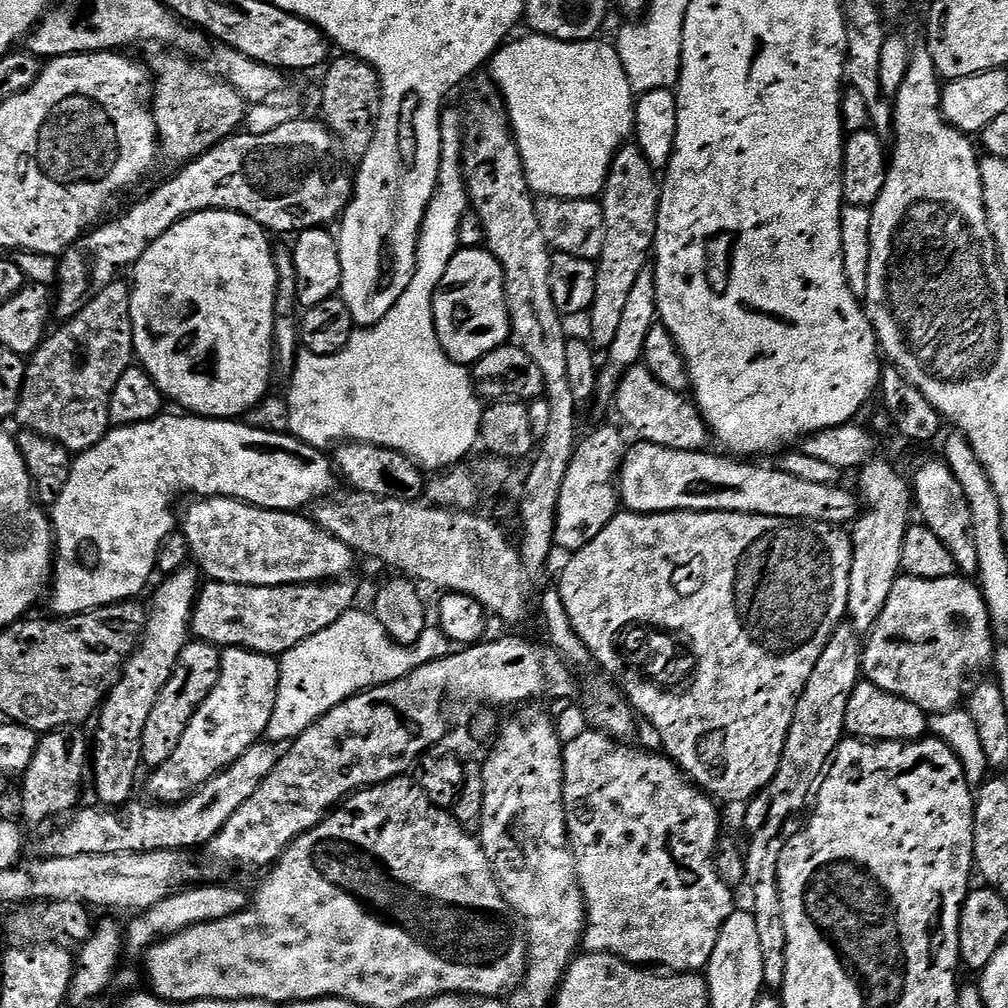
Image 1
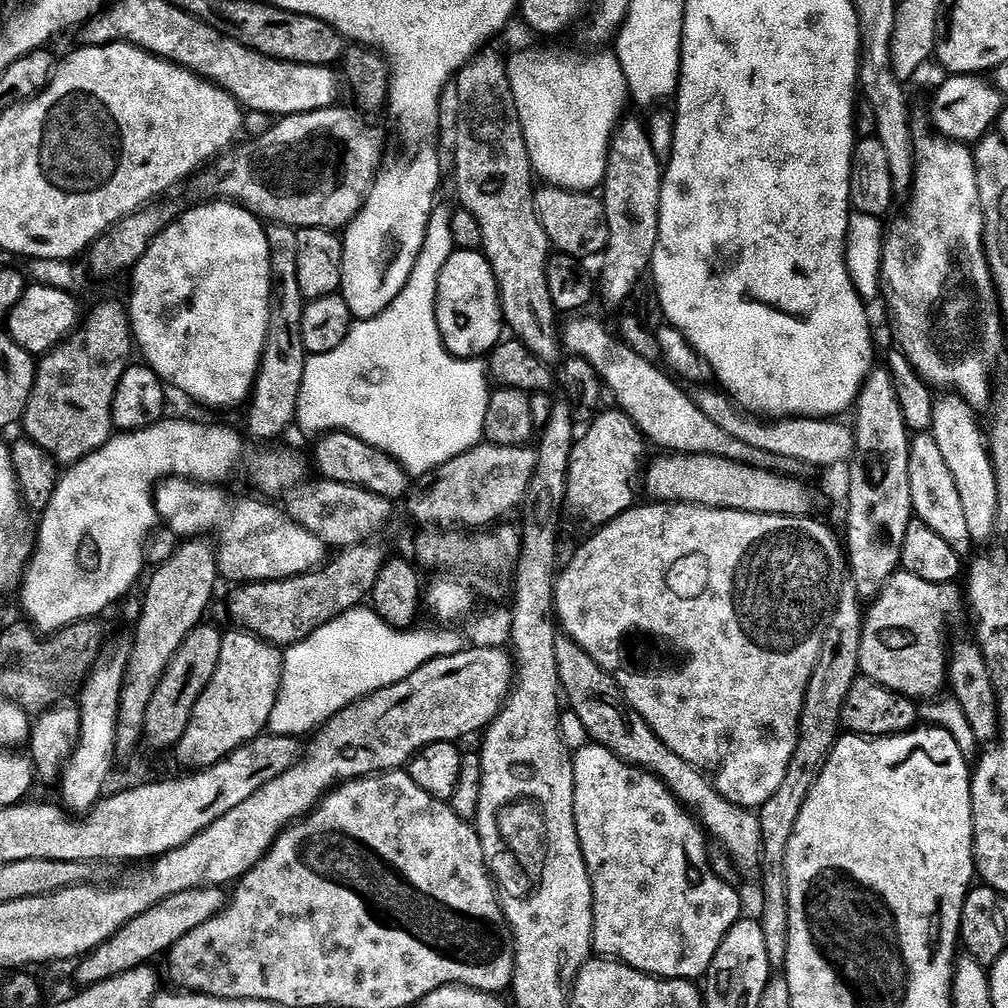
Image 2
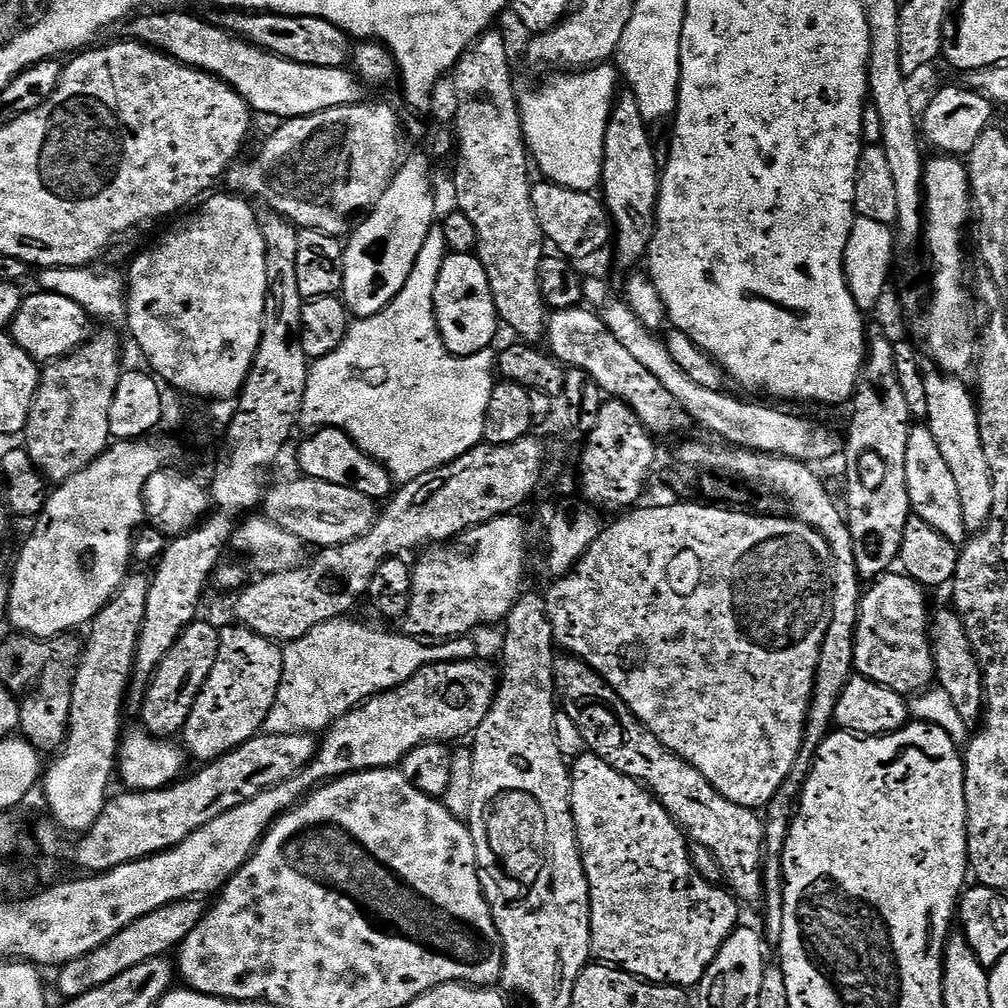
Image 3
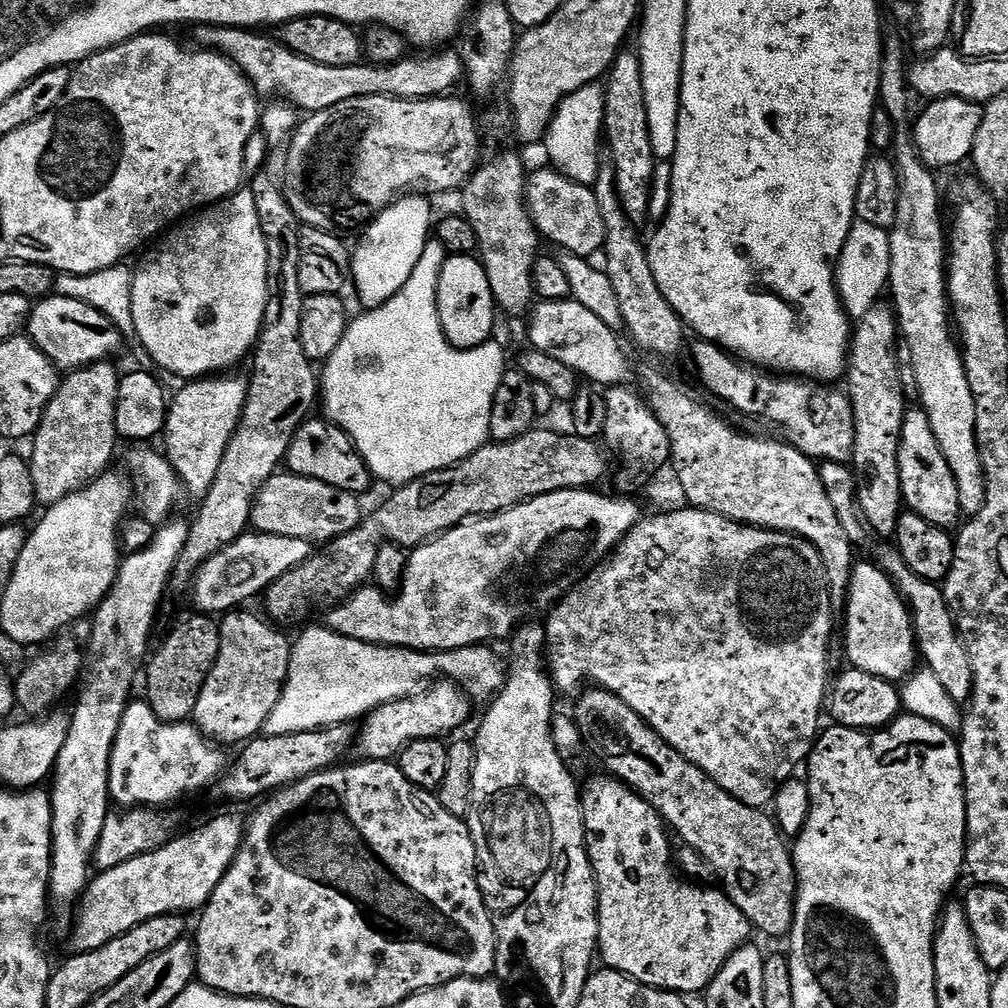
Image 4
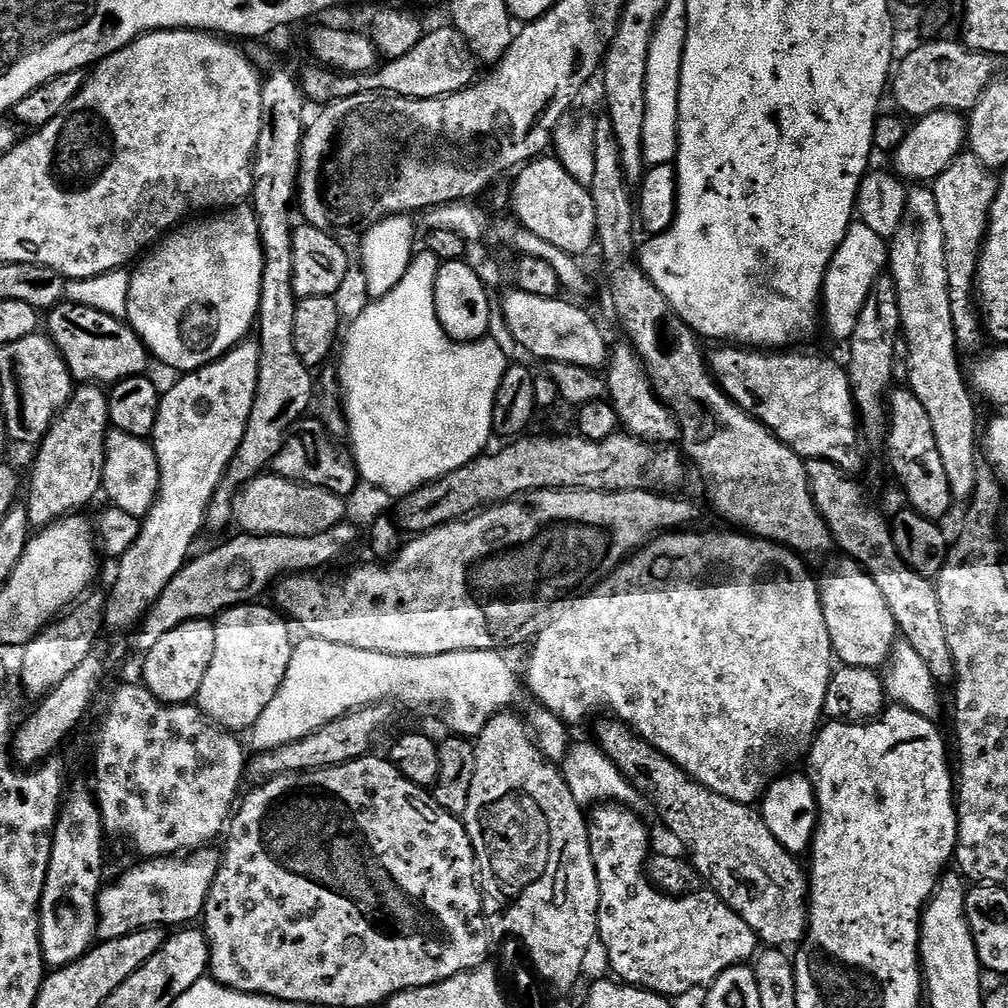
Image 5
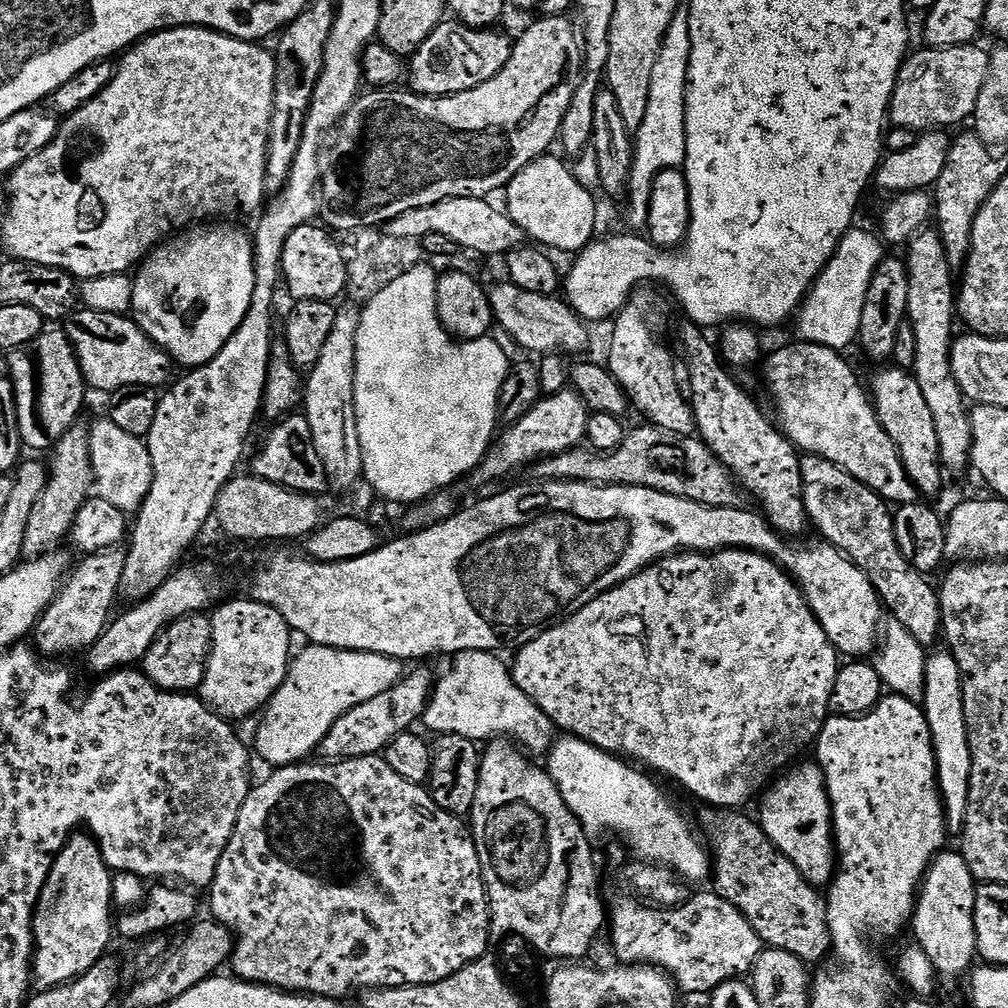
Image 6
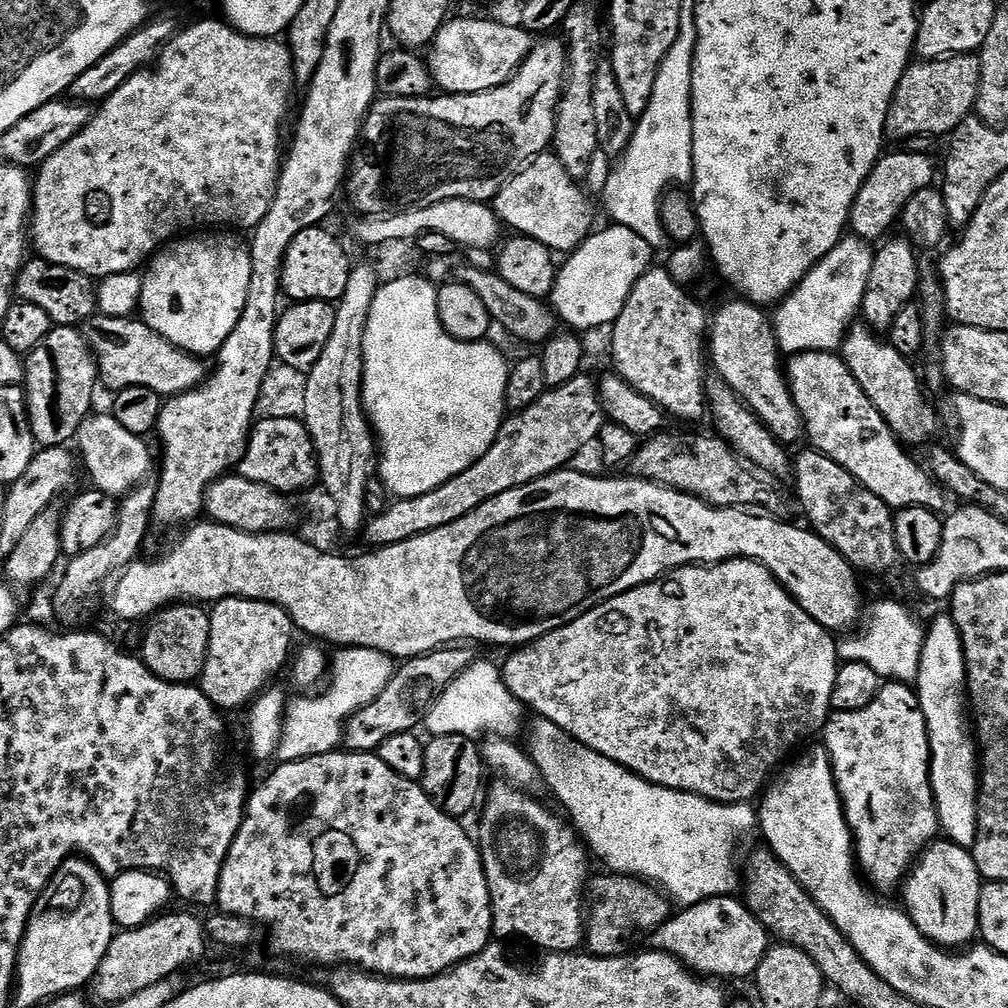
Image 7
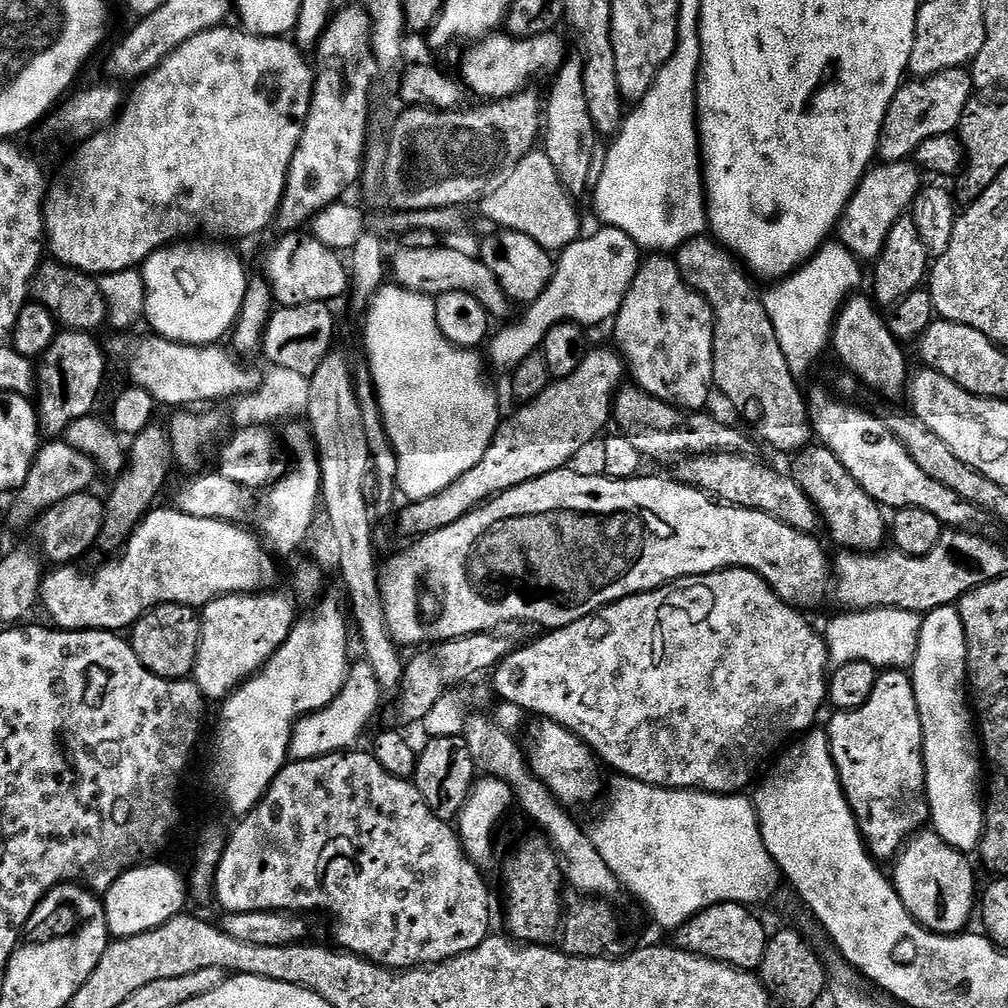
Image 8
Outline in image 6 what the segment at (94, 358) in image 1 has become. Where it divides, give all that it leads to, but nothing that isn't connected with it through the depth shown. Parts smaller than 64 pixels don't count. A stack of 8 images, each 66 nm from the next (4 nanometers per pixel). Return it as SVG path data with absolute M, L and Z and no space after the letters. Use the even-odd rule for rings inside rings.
M77 426L51 449L50 475L46 482L46 490L42 490L42 498L34 502L34 510L30 513L30 522L26 522L26 538L24 539L24 556L35 558L45 556L50 551L61 547L60 539L67 537L72 531L72 523L78 518L78 510L94 492L92 479L92 462L90 460L90 438L88 428Z

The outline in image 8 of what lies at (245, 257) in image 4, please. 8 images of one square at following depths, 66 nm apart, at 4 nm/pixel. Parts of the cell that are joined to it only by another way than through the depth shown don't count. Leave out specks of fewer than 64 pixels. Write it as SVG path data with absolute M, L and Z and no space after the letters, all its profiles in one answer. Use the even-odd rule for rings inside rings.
M177 242L144 259L144 315L155 335L179 344L214 344L231 333L240 316L250 276L244 273L239 254L227 246L232 247L224 242Z

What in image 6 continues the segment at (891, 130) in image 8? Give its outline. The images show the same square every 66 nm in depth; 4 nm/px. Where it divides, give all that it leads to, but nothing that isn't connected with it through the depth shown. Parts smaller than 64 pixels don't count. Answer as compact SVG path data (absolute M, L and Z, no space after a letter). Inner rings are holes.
M973 42L953 48L924 46L921 52L913 51L900 67L892 91L891 123L920 134L925 130L948 130L951 124L960 124L967 116L969 119L976 111L978 94L982 94L982 82L986 82L988 73L989 53L978 45Z

